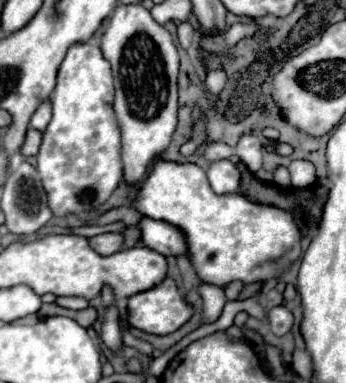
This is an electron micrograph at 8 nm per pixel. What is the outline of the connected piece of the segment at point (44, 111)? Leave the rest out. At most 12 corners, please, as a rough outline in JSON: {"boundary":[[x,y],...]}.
{"boundary":[[43,100],[31,126],[43,132],[49,124],[51,102]]}

